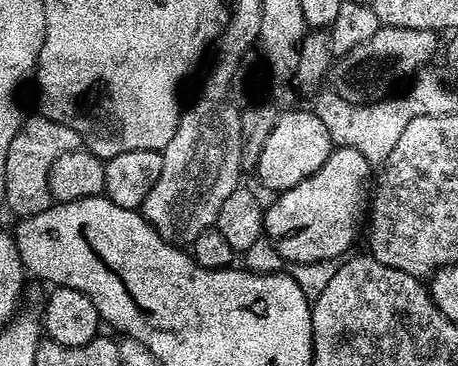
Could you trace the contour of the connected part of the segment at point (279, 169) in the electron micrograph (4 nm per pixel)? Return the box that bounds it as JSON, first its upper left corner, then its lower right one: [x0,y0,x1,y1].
[255,108,334,192]

